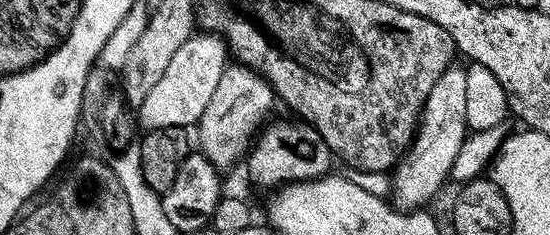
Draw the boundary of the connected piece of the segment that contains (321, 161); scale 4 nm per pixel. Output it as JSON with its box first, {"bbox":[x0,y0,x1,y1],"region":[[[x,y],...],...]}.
{"bbox":[247,118,334,189],"region":[[[291,118],[280,119],[277,123],[269,122],[255,136],[247,152],[248,175],[254,182],[261,183],[264,187],[276,189],[297,181],[315,181],[333,170],[334,152],[328,148],[318,129],[307,121]]]}

